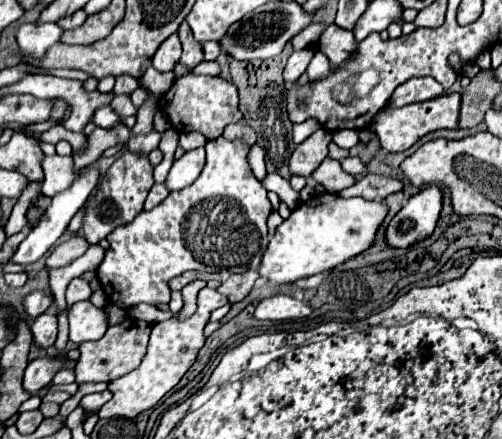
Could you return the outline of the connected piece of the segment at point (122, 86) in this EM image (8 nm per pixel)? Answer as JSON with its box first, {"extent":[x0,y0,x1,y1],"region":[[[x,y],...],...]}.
{"extent":[114,75,138,93],"region":[[[120,75],[116,77],[116,87],[114,87],[114,93],[132,93],[134,89],[138,89],[138,81],[136,79],[130,79],[128,75]]]}

